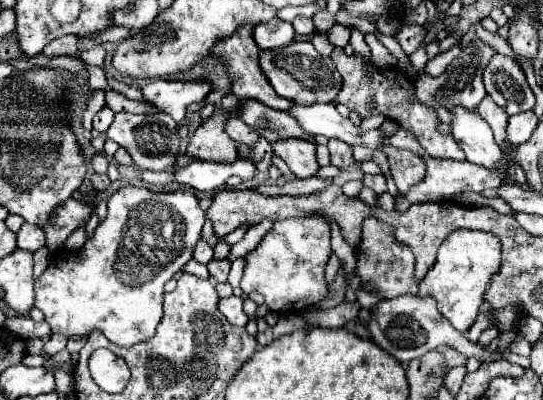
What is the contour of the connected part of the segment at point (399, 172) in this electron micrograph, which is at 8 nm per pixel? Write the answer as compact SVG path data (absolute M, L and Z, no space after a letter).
M387 147L387 151L383 153L389 159L391 177L399 193L407 193L411 185L419 183L425 177L425 163L419 155L405 149L395 149L395 147Z

